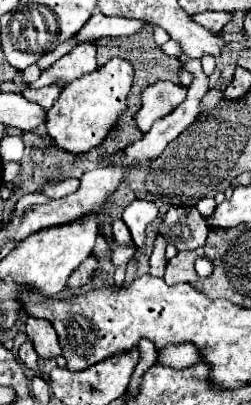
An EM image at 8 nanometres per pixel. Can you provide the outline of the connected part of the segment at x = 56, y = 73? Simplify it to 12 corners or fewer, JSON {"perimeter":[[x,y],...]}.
{"perimeter":[[76,46],[30,84],[42,88],[56,80],[72,82],[96,70],[96,46]]}

